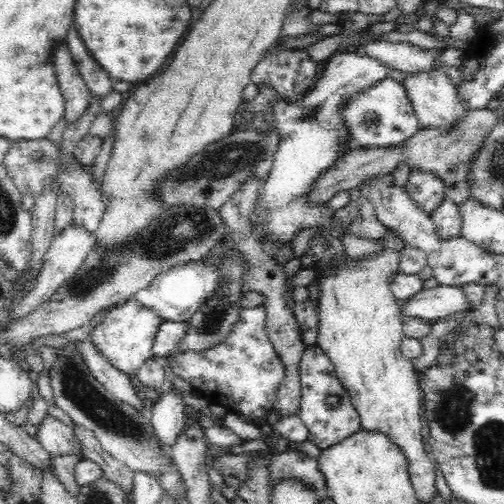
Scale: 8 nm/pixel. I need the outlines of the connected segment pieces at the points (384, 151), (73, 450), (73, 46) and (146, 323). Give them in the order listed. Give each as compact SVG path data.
M471 110L466 121L458 129L424 129L418 130L412 137L392 146L352 145L347 152L336 160L336 164L328 169L314 184L314 192L308 196L312 203L327 204L339 192L356 188L380 174L391 174L398 166L408 166L413 171L436 175L444 185L445 196L457 205L472 199L467 181L468 167L466 162L483 144L483 140L499 123L494 111Z
M49 414L40 422L36 437L53 457L78 456L83 459L82 442L78 443L74 430Z
M74 27L71 28L71 32L66 39L68 53L70 53L72 61L76 64L76 69L78 69L82 80L91 92L91 96L97 98L97 100L104 98L110 90L113 90L115 81L108 73L100 69L100 66L97 66L92 57L88 55L88 51L82 45L80 38L77 37Z
M134 298L117 305L104 314L104 318L90 330L90 342L94 350L105 362L110 363L122 374L130 376L140 370L140 366L152 357L155 334L163 318L152 309L138 304Z

